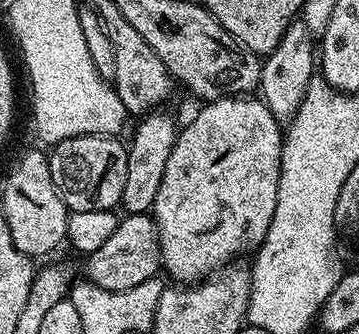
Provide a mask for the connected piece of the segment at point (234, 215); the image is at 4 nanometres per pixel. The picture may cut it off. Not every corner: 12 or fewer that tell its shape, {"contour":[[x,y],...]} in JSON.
{"contour":[[257,96],[180,127],[151,211],[177,284],[271,228],[282,123]]}

